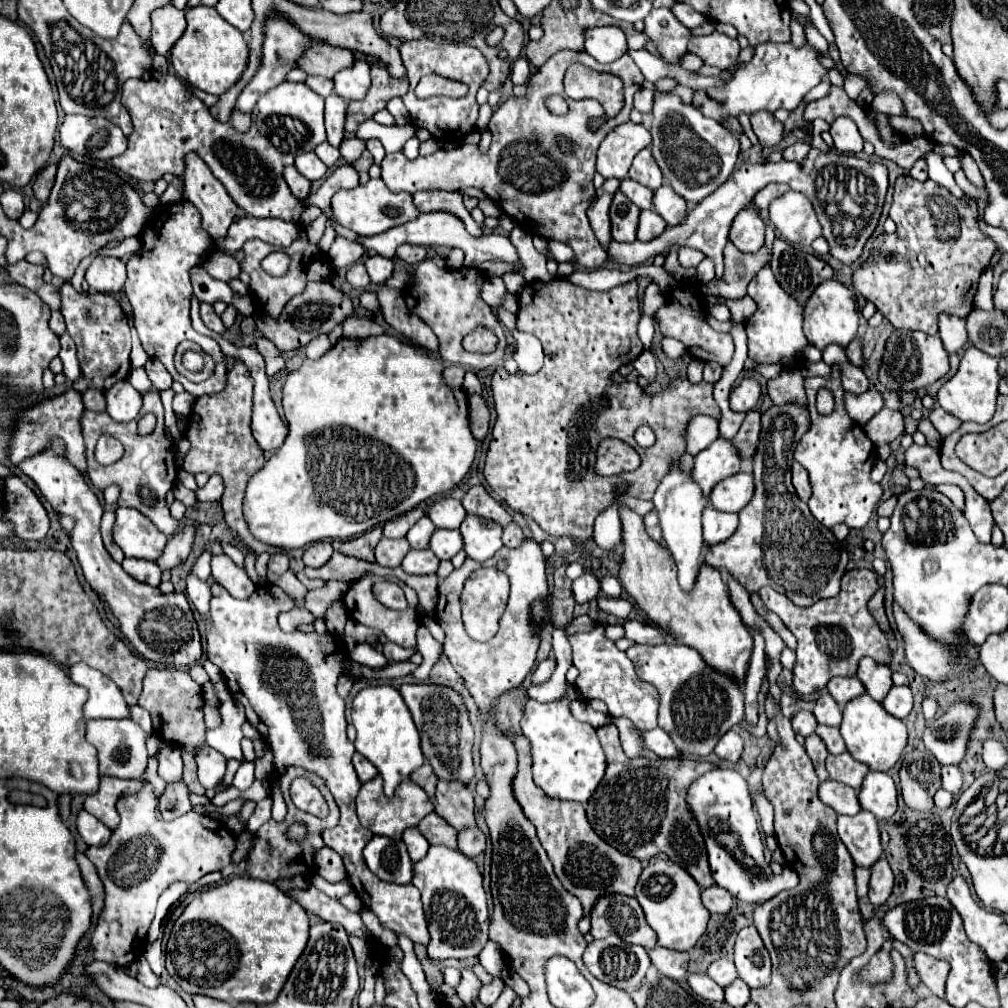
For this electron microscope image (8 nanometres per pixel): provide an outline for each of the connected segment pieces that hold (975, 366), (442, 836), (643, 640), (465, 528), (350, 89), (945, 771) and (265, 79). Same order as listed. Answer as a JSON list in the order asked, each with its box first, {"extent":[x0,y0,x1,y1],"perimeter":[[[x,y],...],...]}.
[{"extent":[937,348,999,424],"perimeter":[[[967,348],[957,374],[945,382],[939,392],[937,392],[937,402],[951,412],[953,416],[957,416],[961,422],[977,422],[977,424],[985,424],[993,418],[995,412],[995,400],[997,400],[997,384],[999,384],[999,372],[997,372],[997,358],[991,358],[989,354],[983,354],[977,348]]]},{"extent":[419,812,457,848],"perimeter":[[[435,812],[427,814],[419,826],[421,834],[427,838],[429,844],[443,844],[443,846],[449,846],[449,848],[455,848],[457,846],[457,832],[453,826],[449,826],[443,818],[439,818]]]},{"extent":[623,620,663,644],"perimeter":[[[625,620],[623,630],[625,630],[625,638],[637,644],[661,644],[663,642],[663,632],[657,626],[649,626],[637,620]]]},{"extent":[459,514,503,562],"perimeter":[[[467,514],[459,530],[463,536],[463,550],[477,562],[489,560],[503,546],[501,526],[487,518]]]},{"extent":[333,58,371,102],"perimeter":[[[355,58],[353,66],[337,72],[333,80],[335,80],[335,94],[345,98],[347,102],[361,100],[371,86],[367,60],[365,58]]]},{"extent":[941,766,963,794],"perimeter":[[[943,766],[941,768],[941,788],[949,790],[951,794],[957,794],[961,784],[963,784],[961,772],[955,766]]]},{"extent":[235,16,315,114],"perimeter":[[[271,16],[265,24],[265,42],[263,42],[263,60],[261,60],[261,68],[259,72],[253,76],[253,80],[243,88],[243,92],[239,94],[237,98],[237,104],[235,104],[235,110],[237,112],[243,112],[243,114],[249,114],[255,106],[255,102],[259,100],[261,94],[265,94],[267,90],[271,90],[273,86],[281,84],[287,76],[289,70],[295,68],[295,60],[303,54],[303,50],[315,42],[313,38],[307,38],[305,34],[299,32],[299,28],[295,28],[293,24],[287,24],[287,20],[283,20],[281,16]]]}]

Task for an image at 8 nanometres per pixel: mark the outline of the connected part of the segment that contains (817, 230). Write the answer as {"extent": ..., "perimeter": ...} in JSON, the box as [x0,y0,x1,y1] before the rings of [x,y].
{"extent":[769,192,821,246],"perimeter":[[[787,192],[769,206],[769,218],[789,244],[811,246],[815,238],[821,236],[821,226],[817,222],[811,202],[799,192]]]}

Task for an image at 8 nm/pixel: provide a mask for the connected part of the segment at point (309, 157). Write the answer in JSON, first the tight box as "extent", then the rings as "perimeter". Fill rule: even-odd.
{"extent":[295,152,327,182],"perimeter":[[[303,152],[299,154],[299,158],[295,158],[295,168],[311,182],[321,180],[327,172],[327,166],[317,158],[315,152]]]}

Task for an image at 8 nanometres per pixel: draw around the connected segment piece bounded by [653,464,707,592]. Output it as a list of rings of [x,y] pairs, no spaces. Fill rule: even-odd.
[[[675,464],[671,472],[661,480],[659,488],[655,490],[653,502],[655,502],[655,510],[659,512],[663,540],[667,542],[667,548],[671,550],[671,556],[679,570],[679,586],[691,592],[699,574],[699,566],[703,562],[705,540],[703,540],[703,526],[701,526],[701,510],[703,506],[707,506],[707,500],[703,498],[699,486],[691,482],[689,474],[681,472],[679,466]]]

